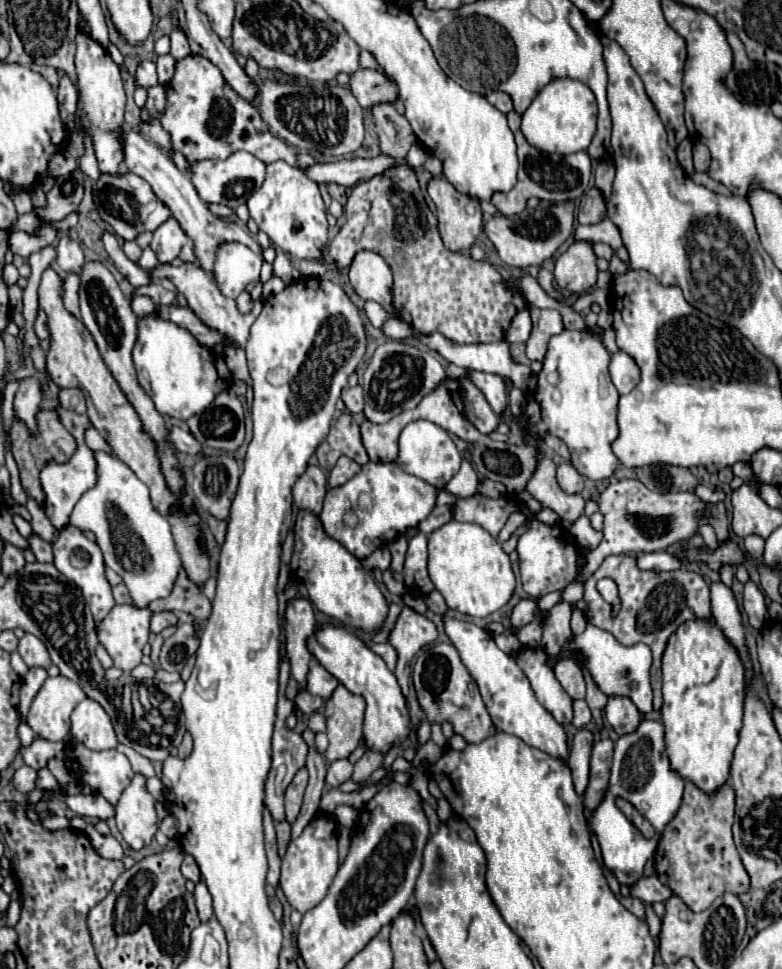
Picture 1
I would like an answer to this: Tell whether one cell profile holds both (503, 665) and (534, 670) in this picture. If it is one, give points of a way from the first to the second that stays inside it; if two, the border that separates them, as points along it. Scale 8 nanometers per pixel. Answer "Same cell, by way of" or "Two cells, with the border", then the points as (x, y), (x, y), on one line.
Two cells, with the border (515, 654), (517, 664), (519, 664), (525, 676), (529, 679), (531, 688), (537, 695), (537, 700), (541, 702), (559, 724), (563, 725)

